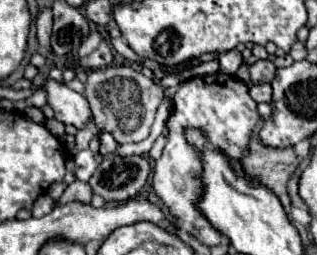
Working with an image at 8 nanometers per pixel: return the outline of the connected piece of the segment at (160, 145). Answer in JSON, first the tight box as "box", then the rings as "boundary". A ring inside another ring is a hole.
{"box":[148,125,168,161],"boundary":[[[168,125],[164,127],[164,131],[162,131],[162,135],[160,135],[160,137],[156,139],[156,143],[152,145],[152,151],[148,153],[148,157],[150,157],[150,159],[154,159],[154,161],[156,161],[156,159],[160,157],[160,153],[162,153],[162,149],[164,149],[164,145],[166,145],[166,139],[168,139]]]}

